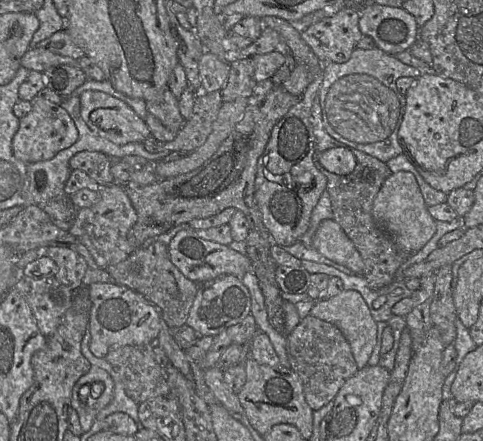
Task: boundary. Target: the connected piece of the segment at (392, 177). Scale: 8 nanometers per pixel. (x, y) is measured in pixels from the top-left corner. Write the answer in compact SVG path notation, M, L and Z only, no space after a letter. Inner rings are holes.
M407 171L391 173L386 178L373 201L372 215L377 225L387 232L397 247L405 253L415 254L418 252L436 232L436 220L428 212L428 207L414 175Z

